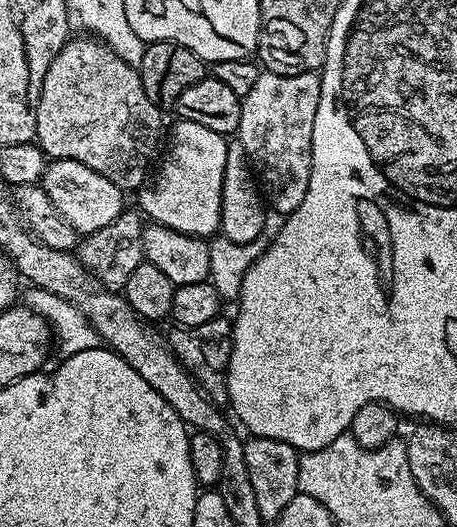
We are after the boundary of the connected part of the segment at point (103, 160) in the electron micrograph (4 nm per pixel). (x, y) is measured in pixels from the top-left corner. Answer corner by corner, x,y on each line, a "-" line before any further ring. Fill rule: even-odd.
90,34
68,39
67,43
53,58
45,74
45,82
39,91
37,106
37,126
35,140
44,156
51,160
72,160
97,170
113,186
124,190
138,190
143,187
152,171
151,159
156,159
155,147
160,147
159,131
163,128
163,116
159,105
149,102
145,86
139,77
139,69
134,64
117,58
111,47

